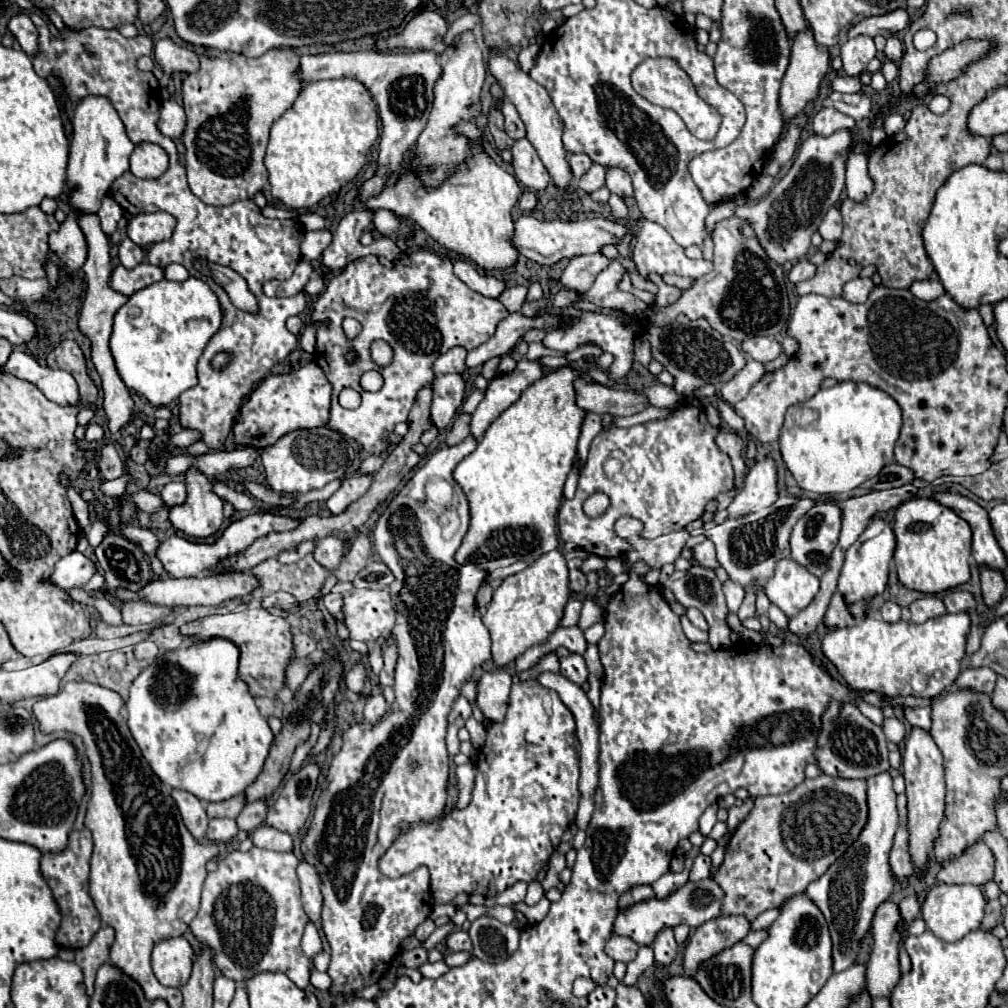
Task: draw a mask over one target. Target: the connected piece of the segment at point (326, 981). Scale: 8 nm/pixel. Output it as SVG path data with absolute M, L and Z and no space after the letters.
M312 971L312 977L310 977L310 983L320 989L320 991L328 991L332 987L332 979L328 973L320 973L320 971Z

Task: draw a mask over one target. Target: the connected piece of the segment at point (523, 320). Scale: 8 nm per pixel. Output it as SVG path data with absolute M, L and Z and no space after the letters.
M510 313L508 317L504 317L498 327L496 327L496 333L486 341L482 343L480 347L472 349L466 357L466 367L472 369L472 367L478 367L482 365L484 361L492 359L492 357L500 357L504 353L508 353L516 341L520 339L520 335L528 329L536 329L536 327L544 327L546 331L552 331L552 327L558 327L558 325L566 325L568 321L566 319L560 319L560 317L550 317L550 315L542 315L542 317L522 317L520 313Z

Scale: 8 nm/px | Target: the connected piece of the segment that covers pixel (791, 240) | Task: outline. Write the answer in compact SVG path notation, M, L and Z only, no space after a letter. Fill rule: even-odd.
M840 129L830 137L812 135L798 149L798 157L794 159L790 171L752 207L738 209L738 217L752 225L754 235L766 255L784 265L786 261L802 259L810 249L810 237L818 231L824 215L838 205L842 189L844 189L844 171L846 157L852 147L852 131Z

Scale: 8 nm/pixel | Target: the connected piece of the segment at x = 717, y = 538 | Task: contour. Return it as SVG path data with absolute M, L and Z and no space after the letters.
M780 495L774 505L738 519L726 519L722 525L706 529L704 535L716 545L716 557L732 581L740 585L748 585L752 583L752 579L756 579L760 585L764 585L764 579L772 575L776 563L790 555L788 539L792 527L812 505L814 501L808 499Z

